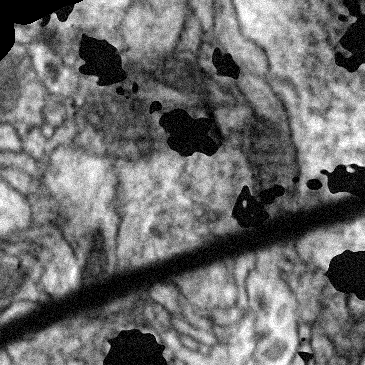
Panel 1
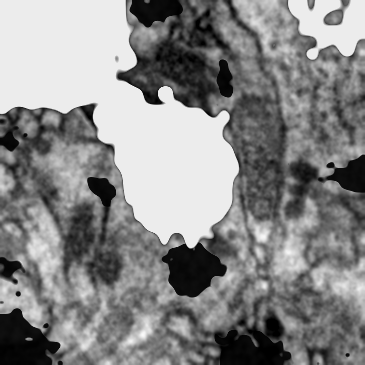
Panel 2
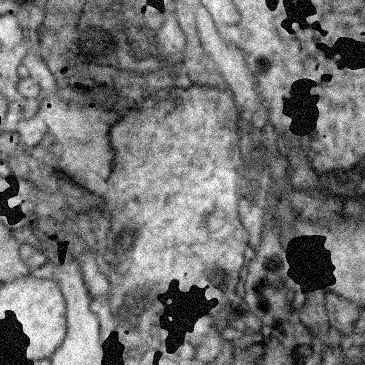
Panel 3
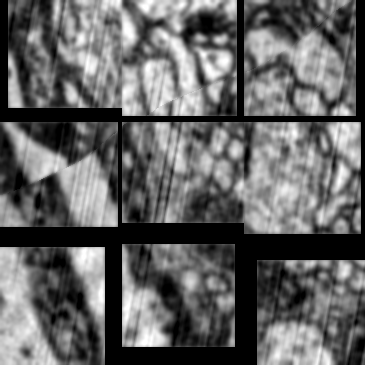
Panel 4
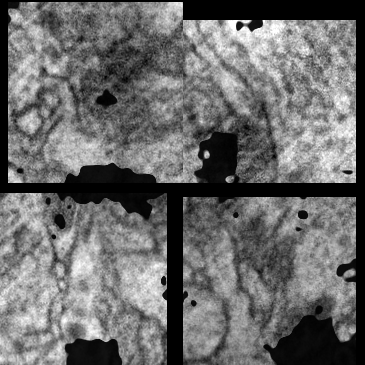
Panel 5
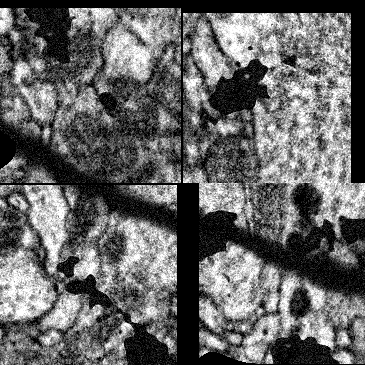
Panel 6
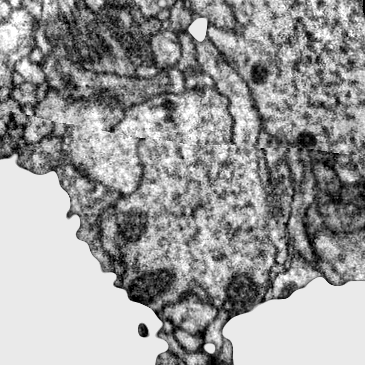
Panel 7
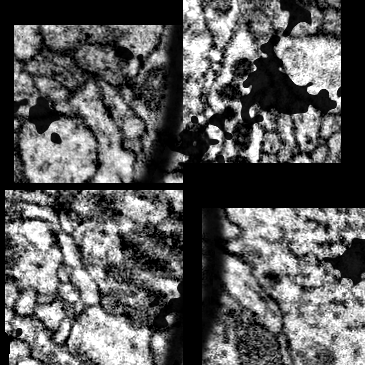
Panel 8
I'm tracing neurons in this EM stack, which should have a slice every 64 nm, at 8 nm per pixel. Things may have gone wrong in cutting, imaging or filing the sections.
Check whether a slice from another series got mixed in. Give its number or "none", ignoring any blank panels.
4

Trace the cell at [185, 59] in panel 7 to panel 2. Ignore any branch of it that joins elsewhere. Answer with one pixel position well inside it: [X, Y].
[221, 104]

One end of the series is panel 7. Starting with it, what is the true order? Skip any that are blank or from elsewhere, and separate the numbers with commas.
7, 3, 8, 5, 1, 2, 6

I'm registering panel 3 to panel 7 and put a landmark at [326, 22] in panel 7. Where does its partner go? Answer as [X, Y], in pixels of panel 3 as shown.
[330, 15]

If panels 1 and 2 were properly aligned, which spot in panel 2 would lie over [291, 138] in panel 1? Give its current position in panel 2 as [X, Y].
[280, 115]

